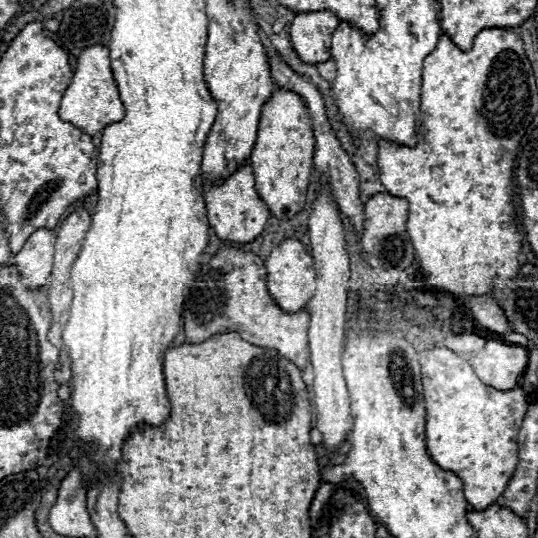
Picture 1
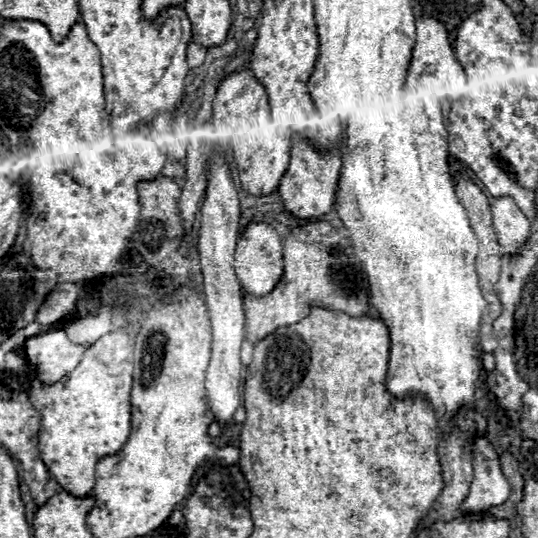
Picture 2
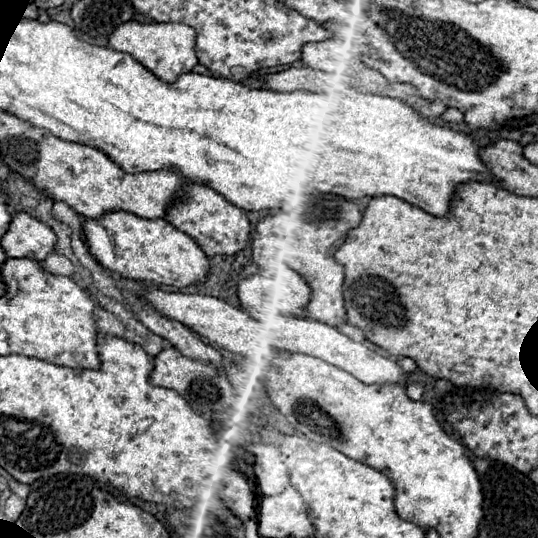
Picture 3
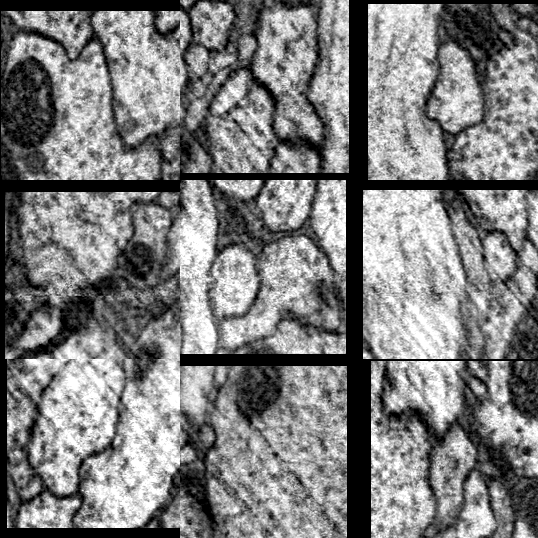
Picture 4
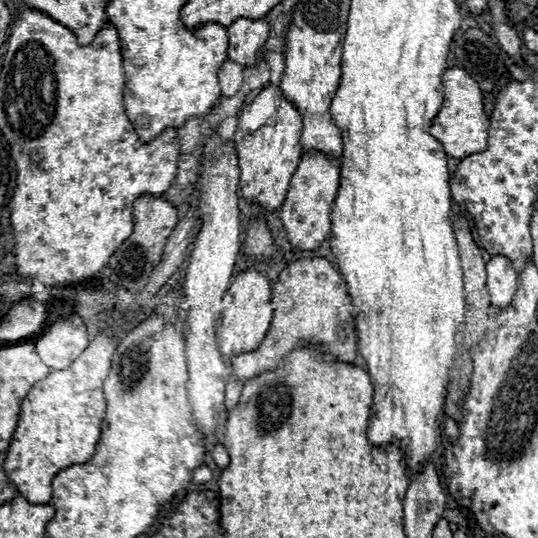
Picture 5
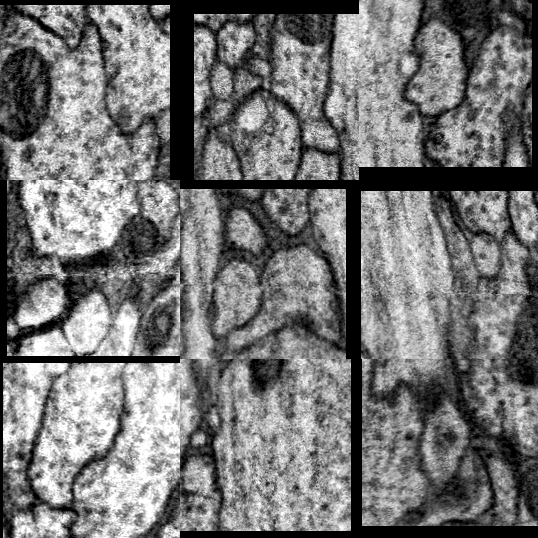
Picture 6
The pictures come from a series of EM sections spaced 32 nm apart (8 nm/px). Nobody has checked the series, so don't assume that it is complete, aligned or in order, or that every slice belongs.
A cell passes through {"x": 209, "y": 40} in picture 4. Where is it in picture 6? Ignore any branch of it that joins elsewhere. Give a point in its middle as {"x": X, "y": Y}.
{"x": 234, "y": 40}

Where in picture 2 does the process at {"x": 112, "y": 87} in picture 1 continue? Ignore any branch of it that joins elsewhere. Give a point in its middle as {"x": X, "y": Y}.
{"x": 435, "y": 77}

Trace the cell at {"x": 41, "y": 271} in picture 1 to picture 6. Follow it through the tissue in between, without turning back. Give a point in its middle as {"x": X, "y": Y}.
{"x": 485, "y": 249}

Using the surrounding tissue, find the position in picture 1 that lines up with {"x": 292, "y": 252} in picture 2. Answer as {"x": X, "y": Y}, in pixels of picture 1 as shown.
{"x": 257, "y": 273}

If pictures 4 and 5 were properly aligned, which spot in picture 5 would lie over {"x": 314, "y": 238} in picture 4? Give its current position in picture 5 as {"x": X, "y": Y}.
{"x": 333, "y": 260}

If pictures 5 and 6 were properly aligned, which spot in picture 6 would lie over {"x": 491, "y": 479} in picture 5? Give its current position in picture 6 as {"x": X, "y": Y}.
{"x": 518, "y": 404}

